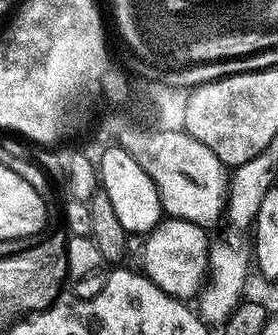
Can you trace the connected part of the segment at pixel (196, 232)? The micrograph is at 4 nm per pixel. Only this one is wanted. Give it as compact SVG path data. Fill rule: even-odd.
M163 218L162 222L145 236L147 244L142 265L144 273L174 299L193 300L199 294L208 274L211 240L206 239L206 235L207 228L187 219Z

